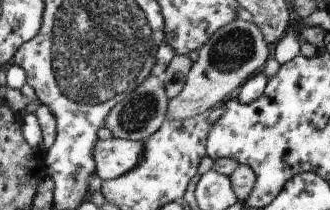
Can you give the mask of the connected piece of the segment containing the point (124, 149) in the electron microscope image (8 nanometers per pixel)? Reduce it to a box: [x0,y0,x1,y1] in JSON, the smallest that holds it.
[95,137,144,180]

